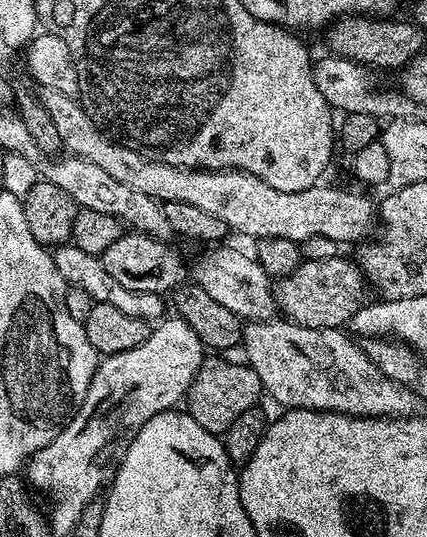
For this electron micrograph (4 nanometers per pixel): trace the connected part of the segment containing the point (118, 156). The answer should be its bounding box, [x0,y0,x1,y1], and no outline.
[40,90,375,245]

